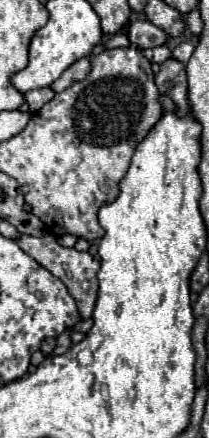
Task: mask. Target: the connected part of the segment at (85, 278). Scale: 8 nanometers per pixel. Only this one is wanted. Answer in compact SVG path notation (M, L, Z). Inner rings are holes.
M24 235L18 239L18 245L32 257L36 259L42 267L46 267L52 275L56 275L70 291L70 295L76 299L80 315L84 319L92 317L92 309L96 303L96 295L98 295L98 279L96 273L100 269L100 261L96 261L90 253L82 253L76 249L66 249L62 245L58 245L58 241L52 235L42 235L42 237L30 237Z

